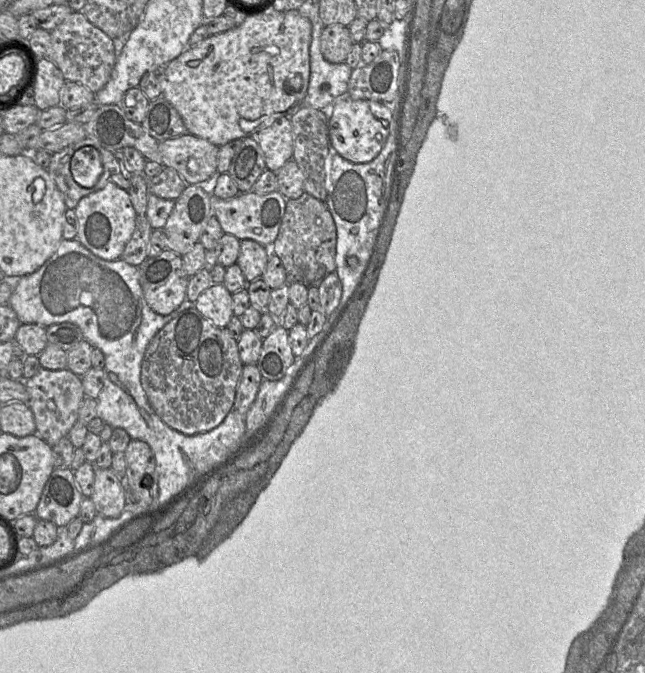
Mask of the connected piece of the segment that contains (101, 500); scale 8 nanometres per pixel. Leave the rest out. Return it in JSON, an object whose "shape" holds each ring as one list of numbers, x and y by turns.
{"shape":[[96,469,90,495,97,514,117,517,125,507,125,489,122,480,110,469]]}

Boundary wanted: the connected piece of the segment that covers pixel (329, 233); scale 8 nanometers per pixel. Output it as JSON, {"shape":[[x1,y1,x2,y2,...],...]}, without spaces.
{"shape":[[304,193,297,199,287,200,278,236,272,247,271,254,275,254,282,262,286,271,286,284,302,283,307,288,319,287,320,283,332,272,336,272,336,243,337,230,333,217,326,203]]}

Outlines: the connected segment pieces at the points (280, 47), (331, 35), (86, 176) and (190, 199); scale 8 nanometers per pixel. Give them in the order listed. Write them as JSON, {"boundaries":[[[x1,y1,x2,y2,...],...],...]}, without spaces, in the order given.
{"boundaries":[[[268,11,245,17,236,27,209,36,187,47,166,65,162,97,180,114,187,132,220,147,230,141,252,137,283,117,291,117,302,103,310,78,312,26,303,11]],[[333,24,324,27,320,37,320,48,326,61,334,64,345,62,353,45,348,26]],[[85,146,75,152,71,159,73,179,82,187,96,185,103,173,100,151,93,146]],[[187,185,163,228,168,249,183,255,199,242,208,221,214,216,212,193,198,185]]]}

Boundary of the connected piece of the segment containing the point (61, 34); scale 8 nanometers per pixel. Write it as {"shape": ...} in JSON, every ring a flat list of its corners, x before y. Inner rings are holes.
{"shape":[[73,12,55,29,50,31,51,44,46,53,46,57,50,59,62,72,66,82,76,82,84,85,93,93,101,90,109,81,112,70,114,68,116,58,119,54,119,42,124,39,112,39,99,28,94,26,81,12]]}

